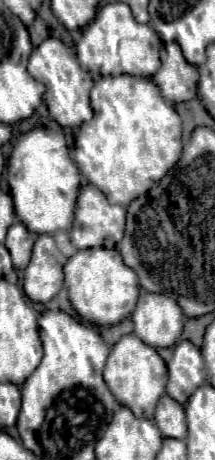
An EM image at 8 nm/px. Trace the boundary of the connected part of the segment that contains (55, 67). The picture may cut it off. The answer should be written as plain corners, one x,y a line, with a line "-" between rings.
56,38
44,40
38,48
34,48
30,62
28,62
28,72
46,86
44,92
44,102
50,110
50,116
62,126
62,128
76,128
84,122
92,120
92,106
90,106
90,88
92,88
92,78
88,72
84,72
76,60
76,54
70,46

